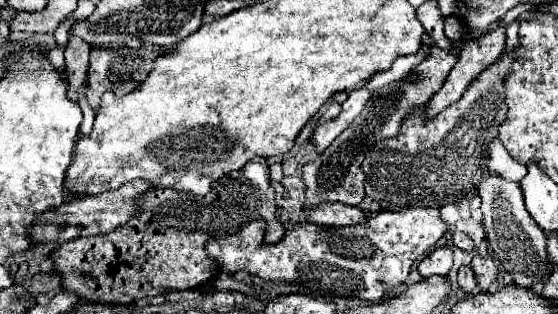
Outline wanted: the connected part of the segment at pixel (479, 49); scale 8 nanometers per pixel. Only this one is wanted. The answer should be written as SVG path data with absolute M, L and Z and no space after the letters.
M499 27L497 31L491 31L475 41L465 41L455 67L449 71L439 93L435 93L435 97L429 101L425 119L433 119L439 111L459 101L465 89L479 77L481 71L485 71L489 65L497 61L503 49L505 49L505 27Z

